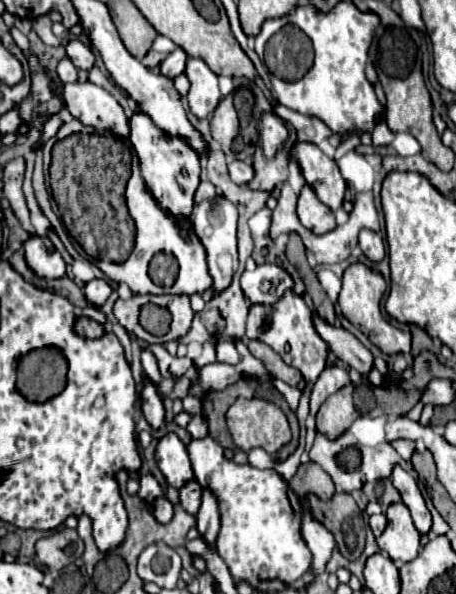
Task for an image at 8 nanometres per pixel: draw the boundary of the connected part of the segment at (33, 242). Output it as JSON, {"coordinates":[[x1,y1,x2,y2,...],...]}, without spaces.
{"coordinates":[[33,235,25,243,25,259,27,259,27,265,39,277,59,279,65,275,65,261,47,237]]}

